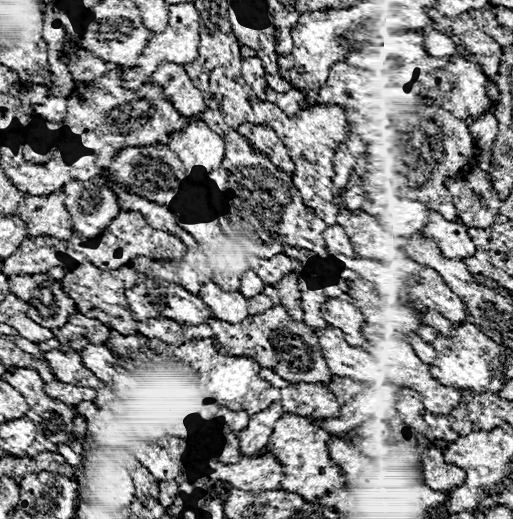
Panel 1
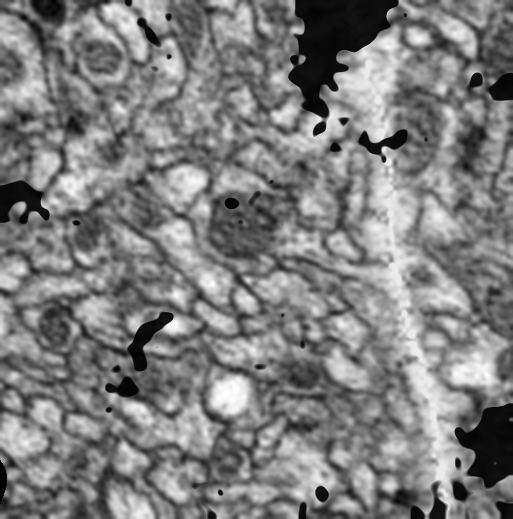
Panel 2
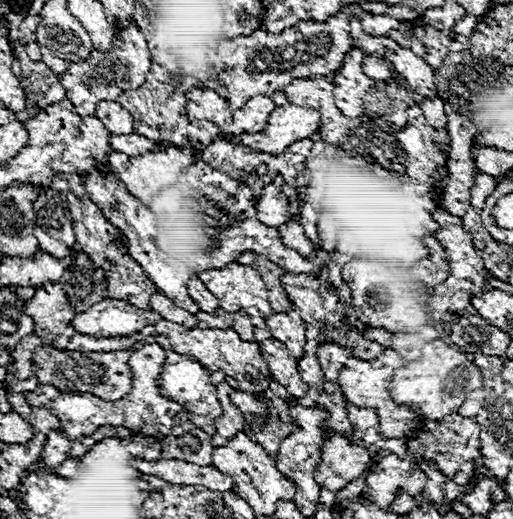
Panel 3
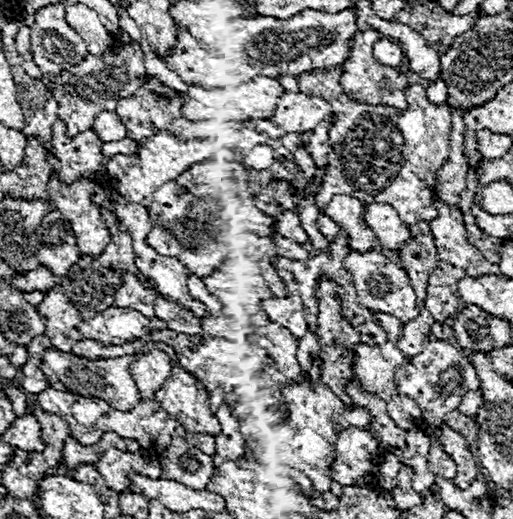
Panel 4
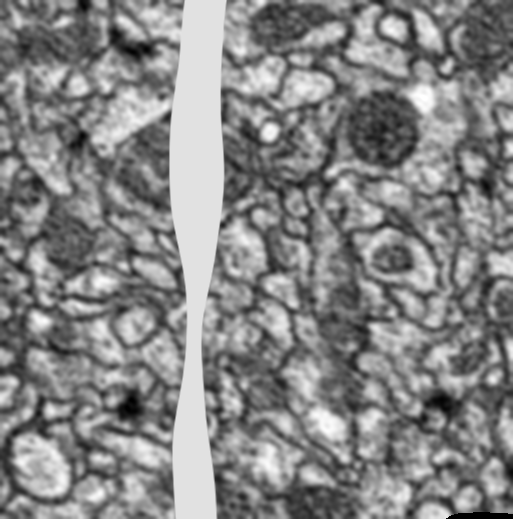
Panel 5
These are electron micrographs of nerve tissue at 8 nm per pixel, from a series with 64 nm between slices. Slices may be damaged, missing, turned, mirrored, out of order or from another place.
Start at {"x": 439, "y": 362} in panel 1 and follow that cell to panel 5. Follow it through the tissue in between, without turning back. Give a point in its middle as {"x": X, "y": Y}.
{"x": 461, "y": 361}

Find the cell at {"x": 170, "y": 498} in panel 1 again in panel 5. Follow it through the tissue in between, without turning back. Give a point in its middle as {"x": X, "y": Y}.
{"x": 100, "y": 462}

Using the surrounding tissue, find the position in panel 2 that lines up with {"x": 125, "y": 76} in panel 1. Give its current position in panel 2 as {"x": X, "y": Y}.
{"x": 114, "y": 108}

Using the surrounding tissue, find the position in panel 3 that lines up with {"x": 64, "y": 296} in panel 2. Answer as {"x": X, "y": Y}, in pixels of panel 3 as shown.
{"x": 21, "y": 284}

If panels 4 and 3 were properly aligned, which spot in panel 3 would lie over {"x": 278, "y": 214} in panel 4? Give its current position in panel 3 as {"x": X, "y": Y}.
{"x": 279, "y": 225}

